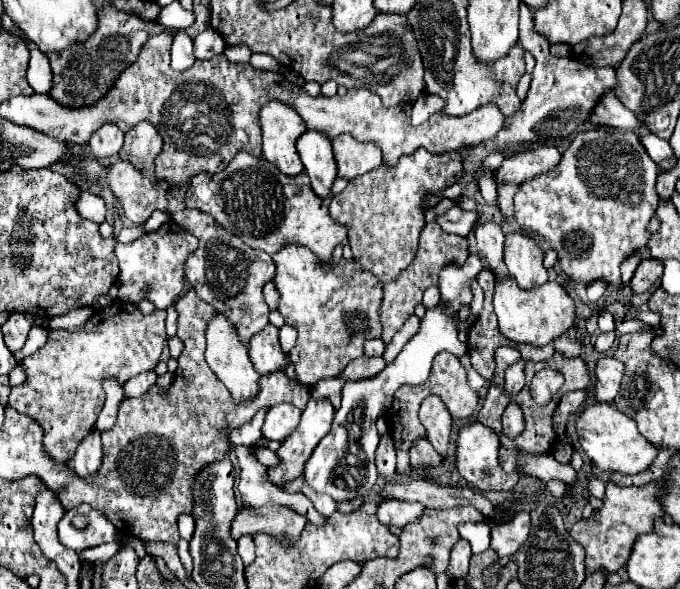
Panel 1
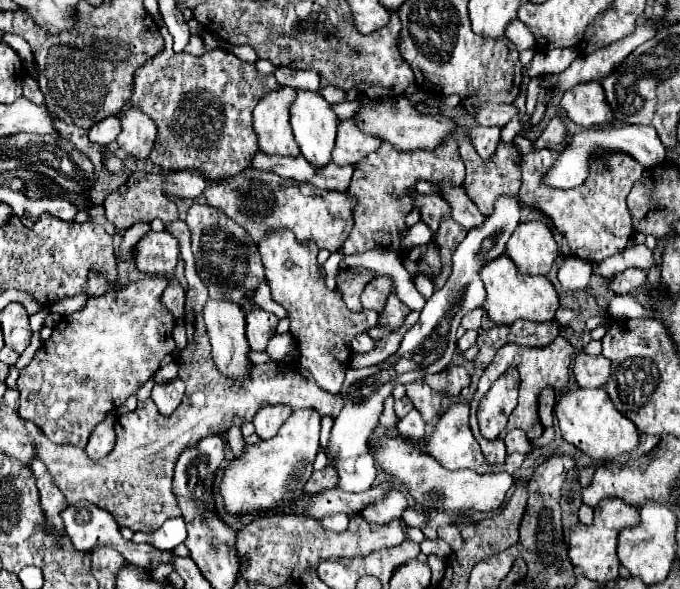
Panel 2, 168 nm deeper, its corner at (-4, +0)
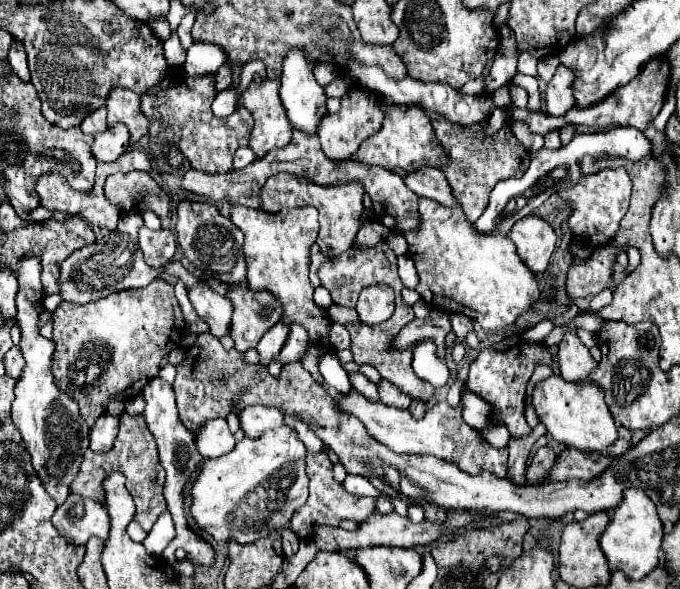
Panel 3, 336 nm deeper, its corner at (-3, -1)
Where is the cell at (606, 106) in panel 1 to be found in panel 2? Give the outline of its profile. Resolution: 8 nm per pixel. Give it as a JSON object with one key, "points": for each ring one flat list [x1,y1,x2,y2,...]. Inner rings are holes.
{"points":[[586,81,568,89,560,99,560,107,574,123,582,127,612,121,612,111,608,109,608,103,604,103,604,89,600,81]]}

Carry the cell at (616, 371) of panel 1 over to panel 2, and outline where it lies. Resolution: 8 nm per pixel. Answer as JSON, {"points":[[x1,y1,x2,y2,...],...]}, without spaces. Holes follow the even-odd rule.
{"points":[[576,353,572,361,572,375,580,387,602,387,610,377,612,363,604,355,588,355]]}

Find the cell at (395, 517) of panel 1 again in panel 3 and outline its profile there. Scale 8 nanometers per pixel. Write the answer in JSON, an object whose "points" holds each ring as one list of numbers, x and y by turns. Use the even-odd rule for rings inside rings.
{"points":[[325,452,317,454,317,456,307,456,307,476,309,476,309,498,303,504,303,508,297,508,293,518,291,518,291,526,299,536,309,536,309,532,315,532,317,526,321,524,329,524,329,526,339,526,339,520,347,518,353,520,357,524,365,522,373,512,375,512,375,498,369,496,351,496,349,492,345,492,341,482,333,480,333,462,329,460,329,456]]}

